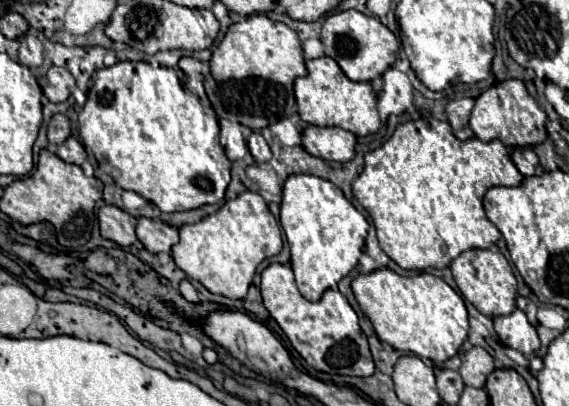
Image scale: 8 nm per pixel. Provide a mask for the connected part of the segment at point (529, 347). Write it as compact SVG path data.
M518 308L508 316L496 316L494 328L504 344L520 350L526 356L532 356L540 348L536 328L528 322L526 314Z

